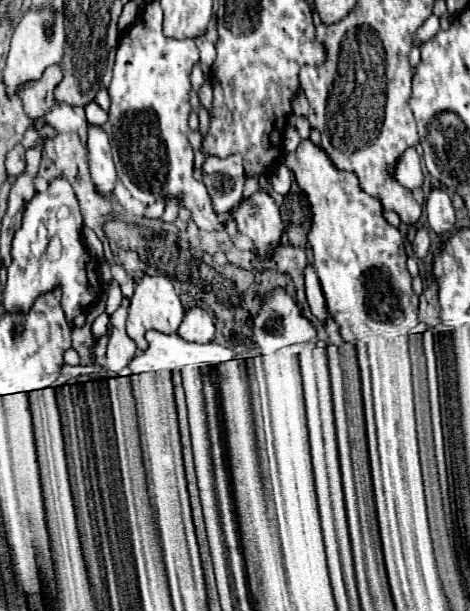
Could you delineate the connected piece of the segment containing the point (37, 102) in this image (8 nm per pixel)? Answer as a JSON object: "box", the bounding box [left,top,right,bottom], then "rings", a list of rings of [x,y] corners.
{"box":[21,65,63,119],"rings":[[[57,65],[57,67],[47,67],[41,79],[33,83],[25,83],[21,91],[21,99],[23,99],[23,109],[29,117],[33,119],[45,117],[45,113],[53,105],[53,91],[61,79],[63,79],[63,71]]]}

